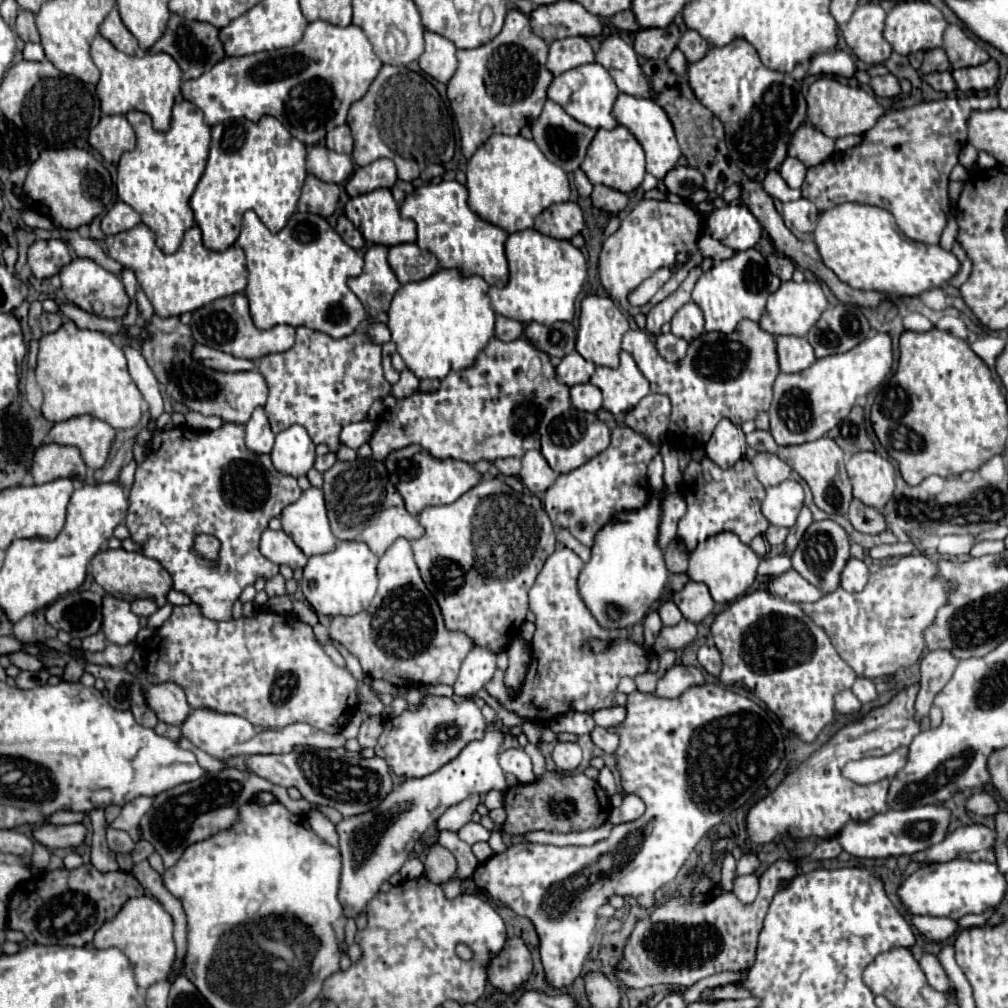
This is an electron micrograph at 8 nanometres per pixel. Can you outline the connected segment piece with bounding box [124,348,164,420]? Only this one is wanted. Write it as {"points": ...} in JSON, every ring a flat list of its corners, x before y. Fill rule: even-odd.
{"points":[[126,348,124,354,126,354,126,360,128,360,130,376,132,376,132,380,136,382,138,390,142,392,144,400,146,400,148,406,150,406,150,416,152,416,152,420,158,420,158,416,164,412,164,408,162,408,160,388,158,388,158,384,156,384,156,378,152,376,152,370,148,368,146,360,140,356,138,350]]}

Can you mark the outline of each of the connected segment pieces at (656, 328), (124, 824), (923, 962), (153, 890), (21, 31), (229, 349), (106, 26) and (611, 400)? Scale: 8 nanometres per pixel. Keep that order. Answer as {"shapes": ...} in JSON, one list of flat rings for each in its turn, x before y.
{"shapes":[[[700,266,692,268,692,272,690,272,688,278,680,284,680,288,678,288,672,296,668,296,668,300,656,304,656,308,652,308,652,312,648,312,648,316,646,316,646,318,648,318,646,330,648,330,650,334,660,334,662,324,670,322,672,316,674,316,686,302,690,302,690,292,692,292,696,280,700,278,700,274,702,274]],[[138,796,136,800,124,804,120,816,112,822,112,828,128,832,130,838,132,838,134,842,138,842,138,840,140,840,138,822,140,822,140,818,144,816,144,812,148,812,150,806,152,806,152,798,148,798,148,796]],[[924,954,920,958,920,968,924,970,932,988,936,988,938,992,946,992,950,988,950,978,946,976,944,968,940,966,940,962,934,954]],[[142,860,138,864,132,866,132,874,136,876,136,880,164,906,166,912,172,914,174,922,176,922,176,930,174,930,174,940,176,940,176,958,184,960,186,956,186,916,184,910,180,908,180,900,176,900,162,884,162,876,148,864,148,860]],[[20,10,16,18,16,32,24,42,40,42,40,36,34,24,34,14,28,10]],[[242,294,220,298,220,300,214,300,212,304,202,306,192,314,190,328,198,344,210,346,214,350,222,350,236,358,250,358,250,360,260,358,268,352,284,352,292,348,294,336,296,336,296,330,292,326,274,326,272,330,258,330,250,318,248,300]],[[114,8,110,14,108,14,108,18,104,20,104,24,100,26,100,34,106,38,106,40,110,40,120,52,126,52,126,54,134,54,134,52,138,52,138,40,130,34,130,30,122,24,122,20,120,20,120,14,118,14,118,10]],[[620,352,620,366,616,370,598,366,590,384,602,390,604,408,614,416,630,412,646,394,650,394,650,382,628,352]]]}

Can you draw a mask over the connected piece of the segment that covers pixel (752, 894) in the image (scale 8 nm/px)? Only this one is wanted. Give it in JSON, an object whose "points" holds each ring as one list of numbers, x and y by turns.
{"points":[[738,876,734,880,734,894,742,904,752,904,758,894,758,876]]}

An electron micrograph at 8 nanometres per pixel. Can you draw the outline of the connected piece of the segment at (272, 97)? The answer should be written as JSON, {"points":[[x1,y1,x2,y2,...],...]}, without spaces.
{"points":[[316,20,308,24,304,38,298,44,272,52,256,52,248,56,226,58,220,64,216,64,216,68,204,72,204,76,196,80,186,80,182,84,182,94,188,102,196,104,204,112,204,122,208,126,214,126,228,118,260,120,260,116,276,116,292,132,292,136,296,136,306,146,314,146,326,136,328,124,338,126,346,122,350,104,364,96,364,92,376,78,380,66,382,62,376,58,362,28,354,24,342,28,324,20]]}

